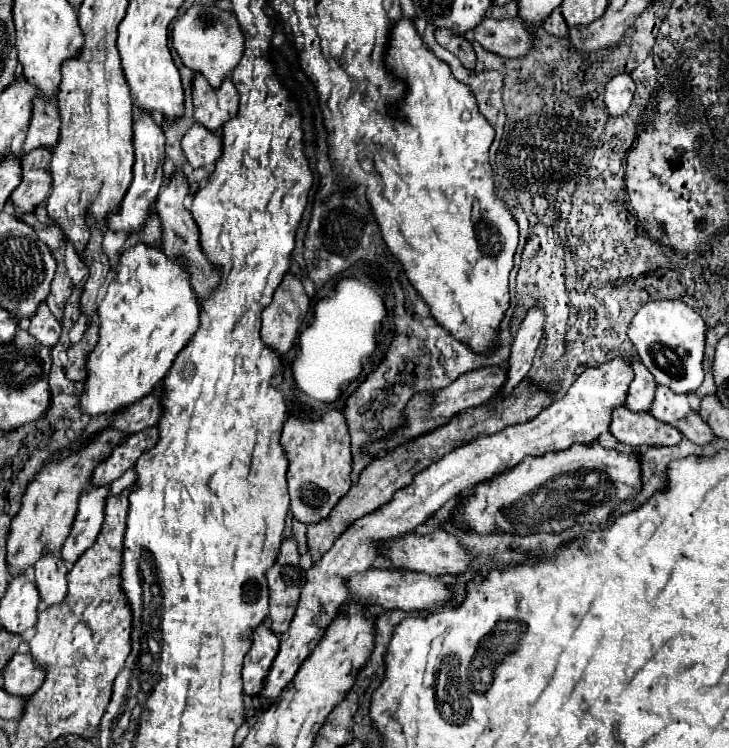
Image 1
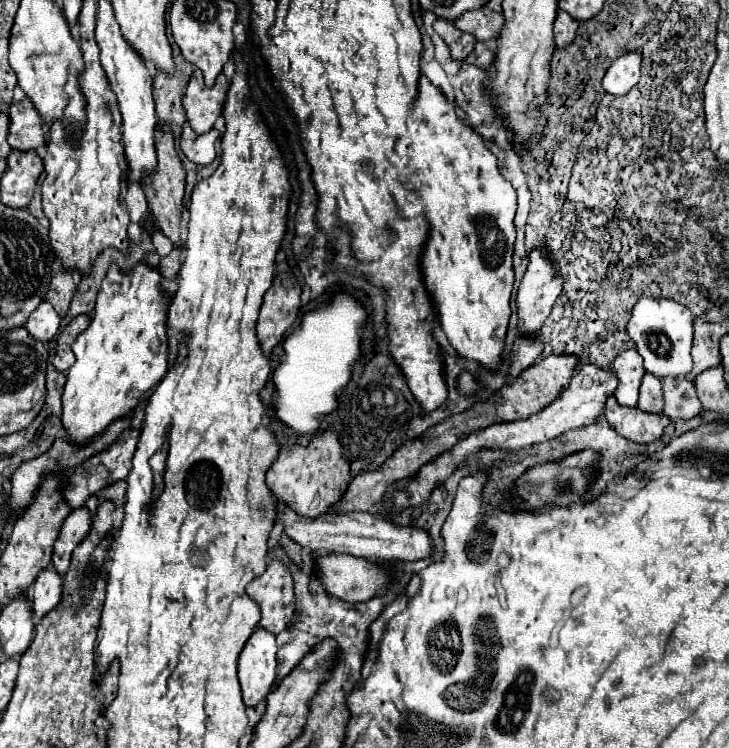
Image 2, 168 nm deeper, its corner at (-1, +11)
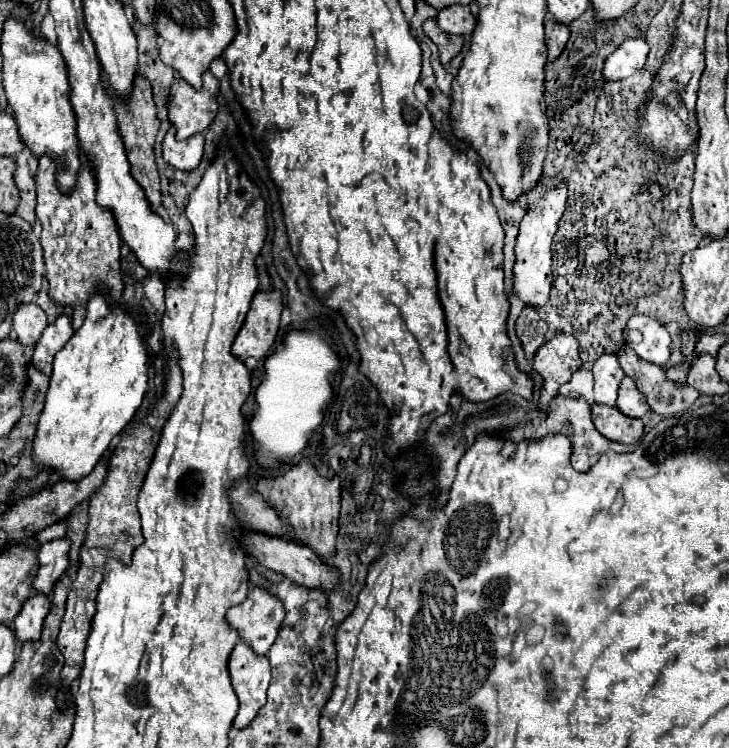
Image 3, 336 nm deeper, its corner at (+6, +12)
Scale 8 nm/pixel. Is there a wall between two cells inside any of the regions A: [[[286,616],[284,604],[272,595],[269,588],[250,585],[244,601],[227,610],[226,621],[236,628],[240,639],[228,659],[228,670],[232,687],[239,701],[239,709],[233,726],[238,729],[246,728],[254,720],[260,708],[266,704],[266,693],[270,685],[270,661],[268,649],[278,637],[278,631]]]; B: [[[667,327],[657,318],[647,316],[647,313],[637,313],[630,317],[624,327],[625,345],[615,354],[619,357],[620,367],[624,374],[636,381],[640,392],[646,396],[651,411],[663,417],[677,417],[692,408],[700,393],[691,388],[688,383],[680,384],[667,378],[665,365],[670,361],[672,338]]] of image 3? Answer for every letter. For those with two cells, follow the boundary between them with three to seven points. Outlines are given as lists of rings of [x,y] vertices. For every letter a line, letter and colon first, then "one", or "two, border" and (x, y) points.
A: two, border (241, 639), (257, 653), (266, 655)
B: two, border (625, 345), (642, 359), (660, 365), (663, 368)

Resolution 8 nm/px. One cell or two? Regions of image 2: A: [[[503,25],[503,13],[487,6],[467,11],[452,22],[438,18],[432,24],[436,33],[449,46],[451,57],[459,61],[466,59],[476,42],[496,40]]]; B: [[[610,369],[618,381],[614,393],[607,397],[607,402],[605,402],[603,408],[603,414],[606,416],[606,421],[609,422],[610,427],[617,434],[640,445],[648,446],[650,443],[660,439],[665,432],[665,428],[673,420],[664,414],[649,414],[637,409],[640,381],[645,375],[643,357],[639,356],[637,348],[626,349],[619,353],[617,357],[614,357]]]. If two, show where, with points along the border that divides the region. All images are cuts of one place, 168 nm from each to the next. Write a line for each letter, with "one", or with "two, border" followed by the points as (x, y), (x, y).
A: two, border (452, 22), (456, 28), (469, 33), (476, 41)
B: two, border (612, 393), (621, 405), (635, 406)

